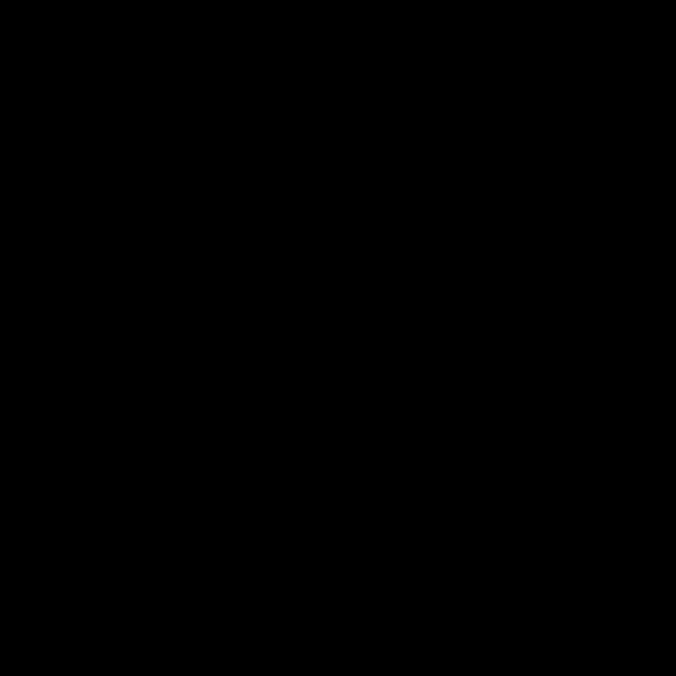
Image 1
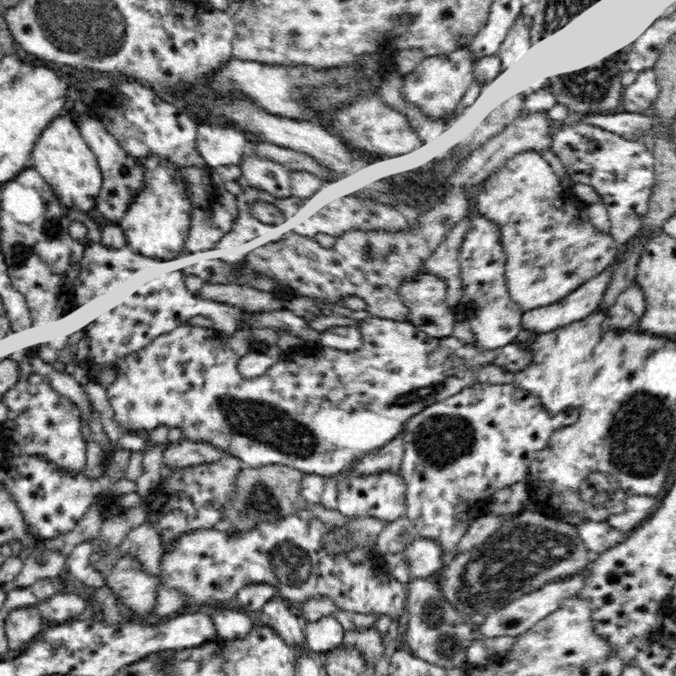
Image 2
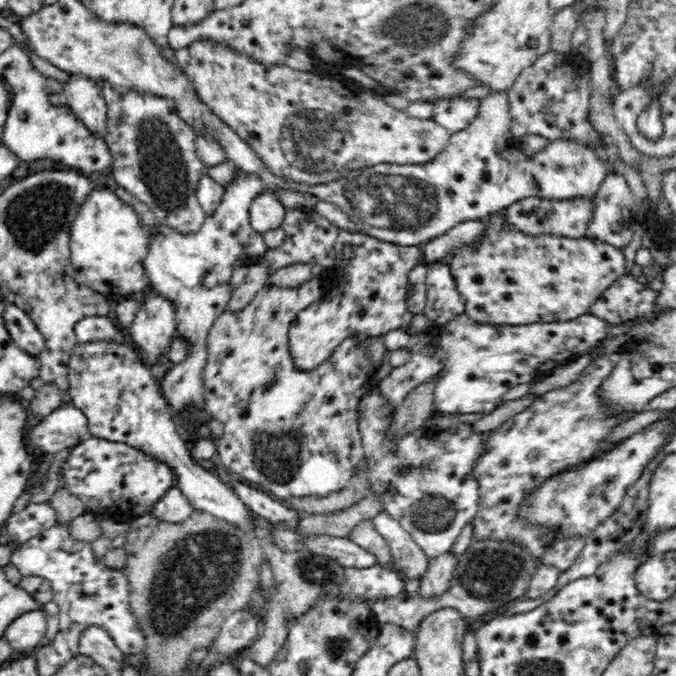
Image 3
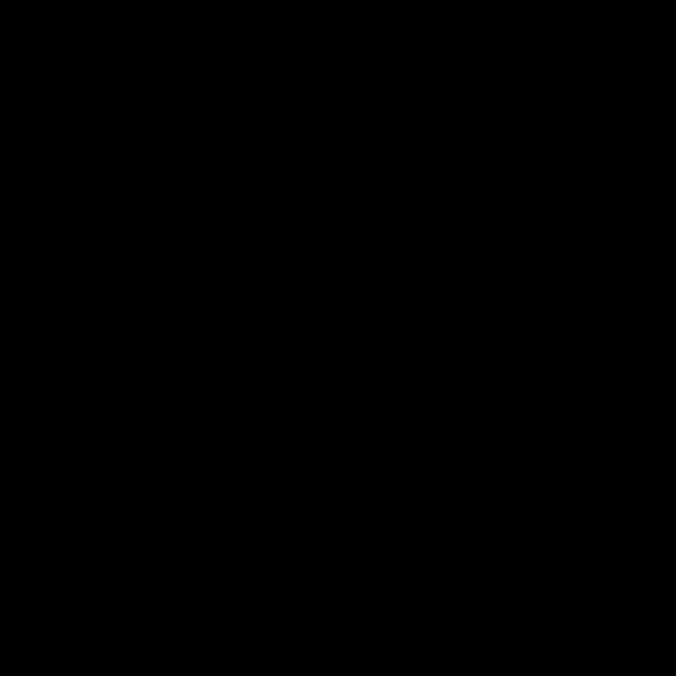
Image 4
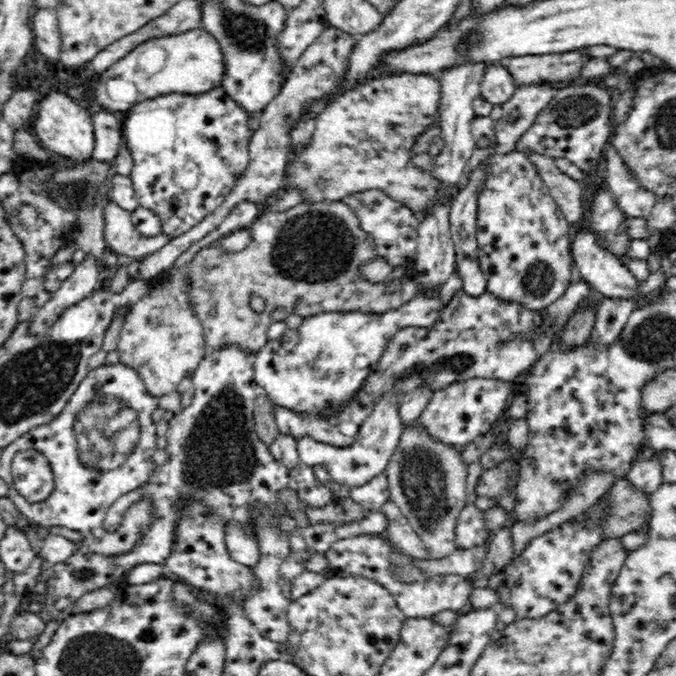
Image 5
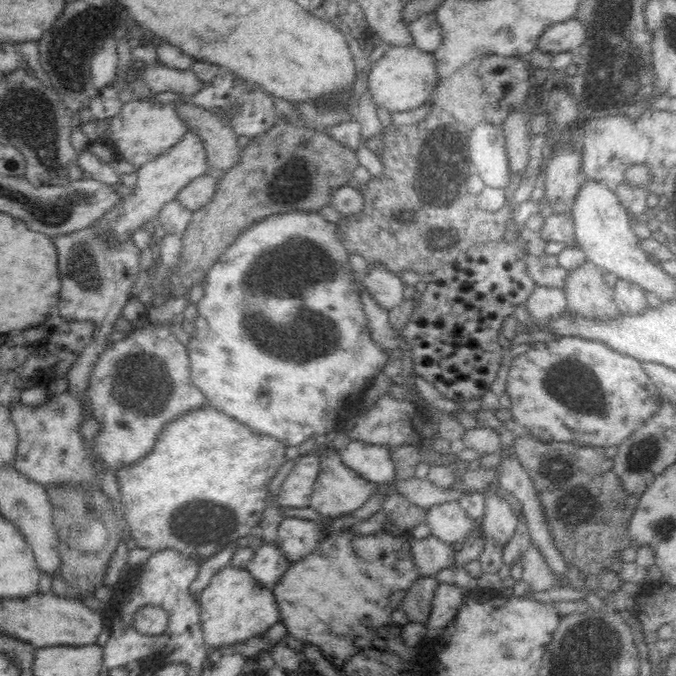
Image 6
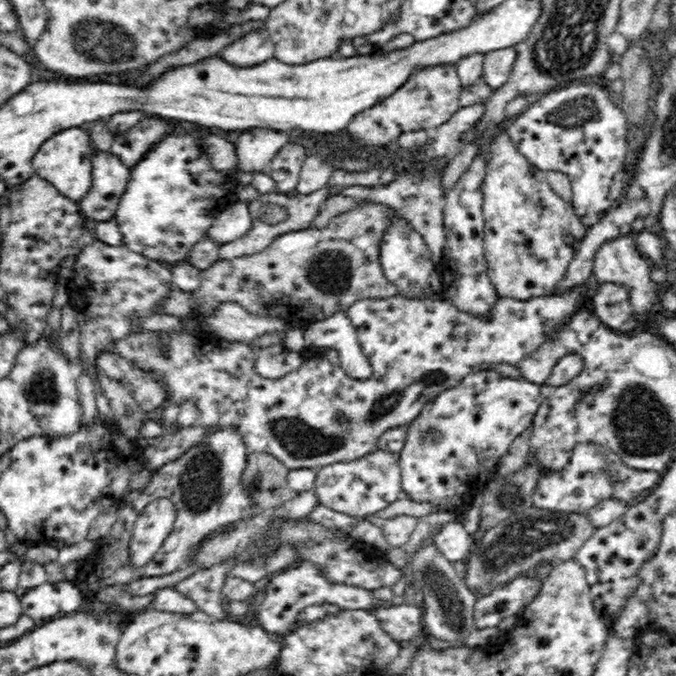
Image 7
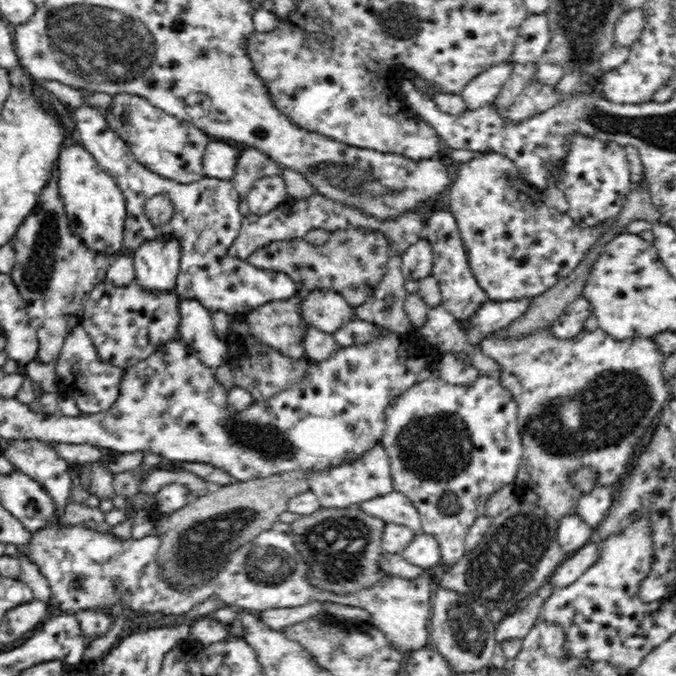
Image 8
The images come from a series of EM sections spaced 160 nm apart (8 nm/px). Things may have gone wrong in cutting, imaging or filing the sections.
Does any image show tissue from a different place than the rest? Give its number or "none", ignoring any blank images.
6

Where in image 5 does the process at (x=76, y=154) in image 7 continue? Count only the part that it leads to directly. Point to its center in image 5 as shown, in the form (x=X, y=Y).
(x=66, y=131)

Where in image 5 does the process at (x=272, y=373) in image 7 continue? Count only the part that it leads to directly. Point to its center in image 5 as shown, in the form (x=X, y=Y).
(x=323, y=364)

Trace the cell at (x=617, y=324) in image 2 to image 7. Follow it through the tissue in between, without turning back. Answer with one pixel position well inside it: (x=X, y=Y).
(x=610, y=306)

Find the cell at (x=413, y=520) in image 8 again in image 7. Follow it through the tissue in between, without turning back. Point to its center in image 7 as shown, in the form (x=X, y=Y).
(x=359, y=489)

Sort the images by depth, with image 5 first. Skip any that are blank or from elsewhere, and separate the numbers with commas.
5, 7, 2, 8, 3

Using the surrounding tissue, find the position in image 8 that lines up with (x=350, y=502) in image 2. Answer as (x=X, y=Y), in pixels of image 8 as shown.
(x=347, y=504)

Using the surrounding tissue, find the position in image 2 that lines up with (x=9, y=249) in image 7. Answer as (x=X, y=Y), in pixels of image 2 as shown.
(x=20, y=243)

